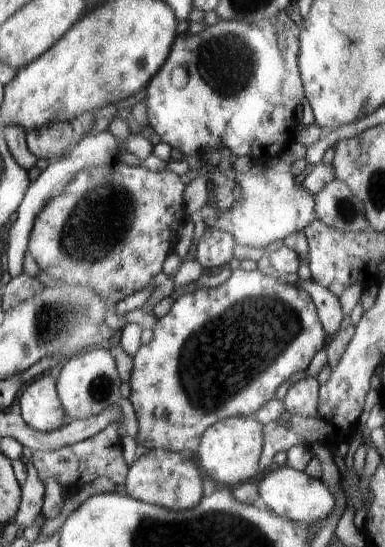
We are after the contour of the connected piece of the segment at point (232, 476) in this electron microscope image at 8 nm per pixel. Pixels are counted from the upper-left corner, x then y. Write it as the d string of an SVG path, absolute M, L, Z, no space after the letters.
M229 417L205 430L198 448L200 466L222 486L236 488L259 473L263 425L254 417Z

